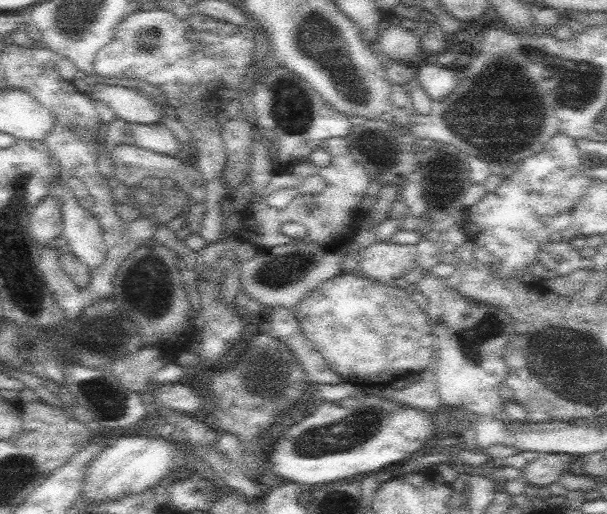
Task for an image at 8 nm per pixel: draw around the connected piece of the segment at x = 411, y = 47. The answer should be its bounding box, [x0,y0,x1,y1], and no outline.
[379,18,423,65]

